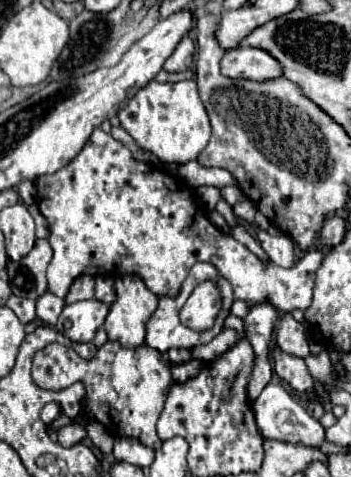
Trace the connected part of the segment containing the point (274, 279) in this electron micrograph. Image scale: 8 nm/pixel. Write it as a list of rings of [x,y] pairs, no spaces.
[[[95,128],[85,148],[61,170],[49,176],[37,178],[37,206],[49,224],[49,244],[53,246],[53,260],[47,268],[49,292],[65,298],[73,280],[81,274],[137,274],[145,280],[145,286],[157,296],[177,296],[181,284],[185,282],[189,270],[197,262],[211,262],[223,278],[233,284],[235,298],[253,304],[271,302],[279,312],[293,312],[295,308],[307,310],[313,304],[315,272],[321,266],[325,254],[319,248],[311,248],[293,268],[281,268],[273,262],[261,262],[255,254],[247,250],[233,236],[221,234],[199,210],[193,200],[193,192],[183,184],[181,178],[165,174],[161,170],[149,170],[147,164],[137,162],[131,152],[115,140],[111,134],[105,134],[101,128]]]

